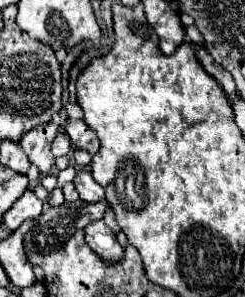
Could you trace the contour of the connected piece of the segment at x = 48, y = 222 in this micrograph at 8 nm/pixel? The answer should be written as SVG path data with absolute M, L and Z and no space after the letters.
M82 199L74 203L62 203L58 207L48 207L40 215L38 223L30 233L24 235L24 249L40 255L56 253L76 229L84 229L88 223L104 219L104 213L110 209L108 201L86 203Z

